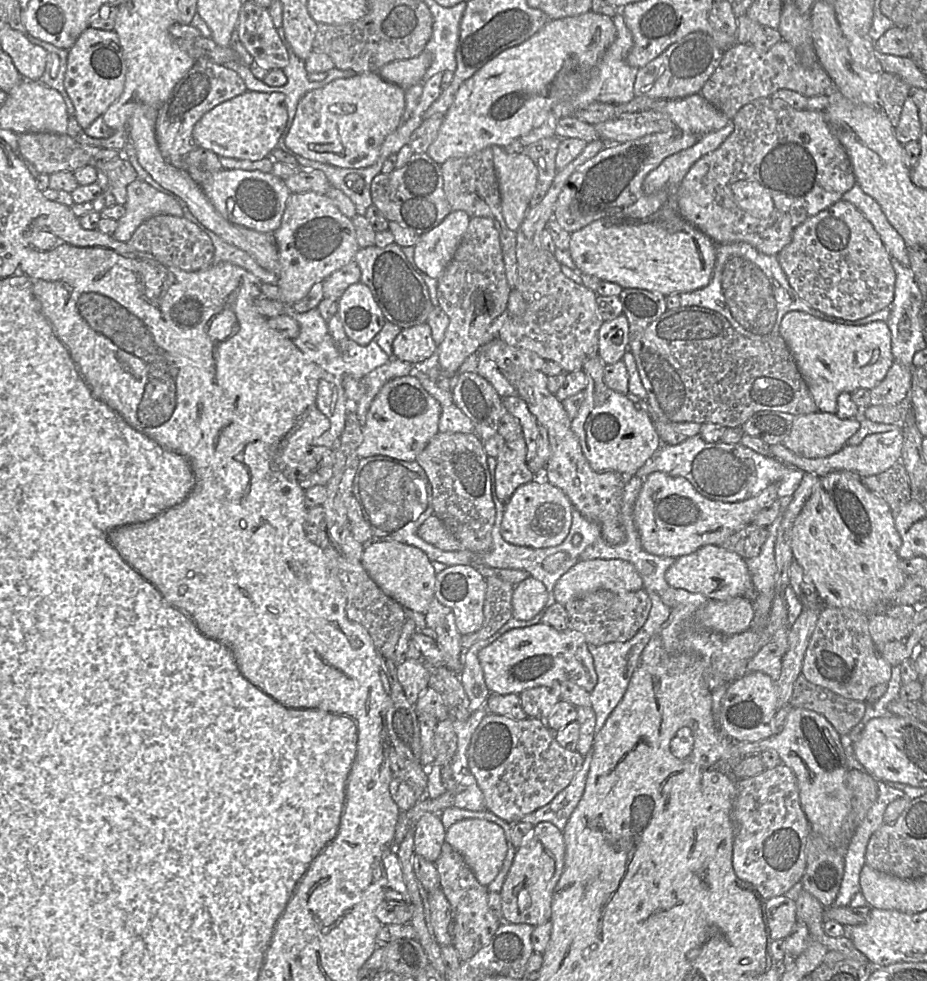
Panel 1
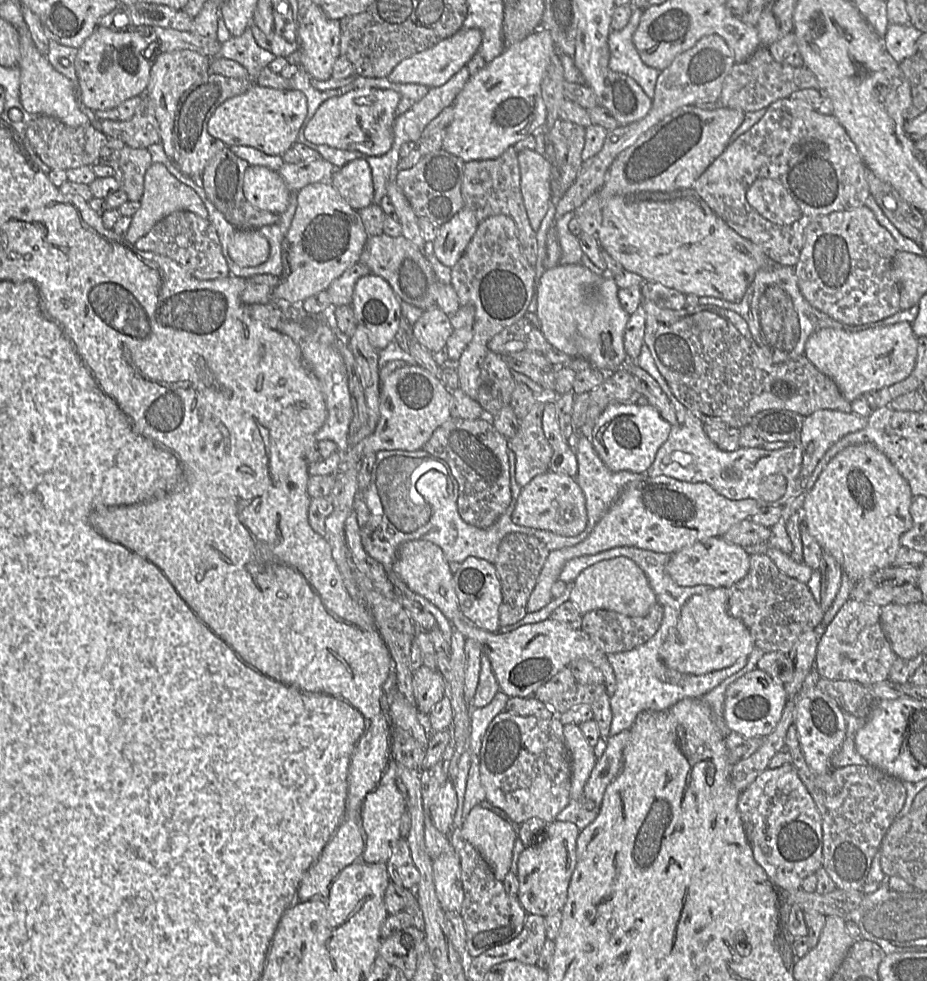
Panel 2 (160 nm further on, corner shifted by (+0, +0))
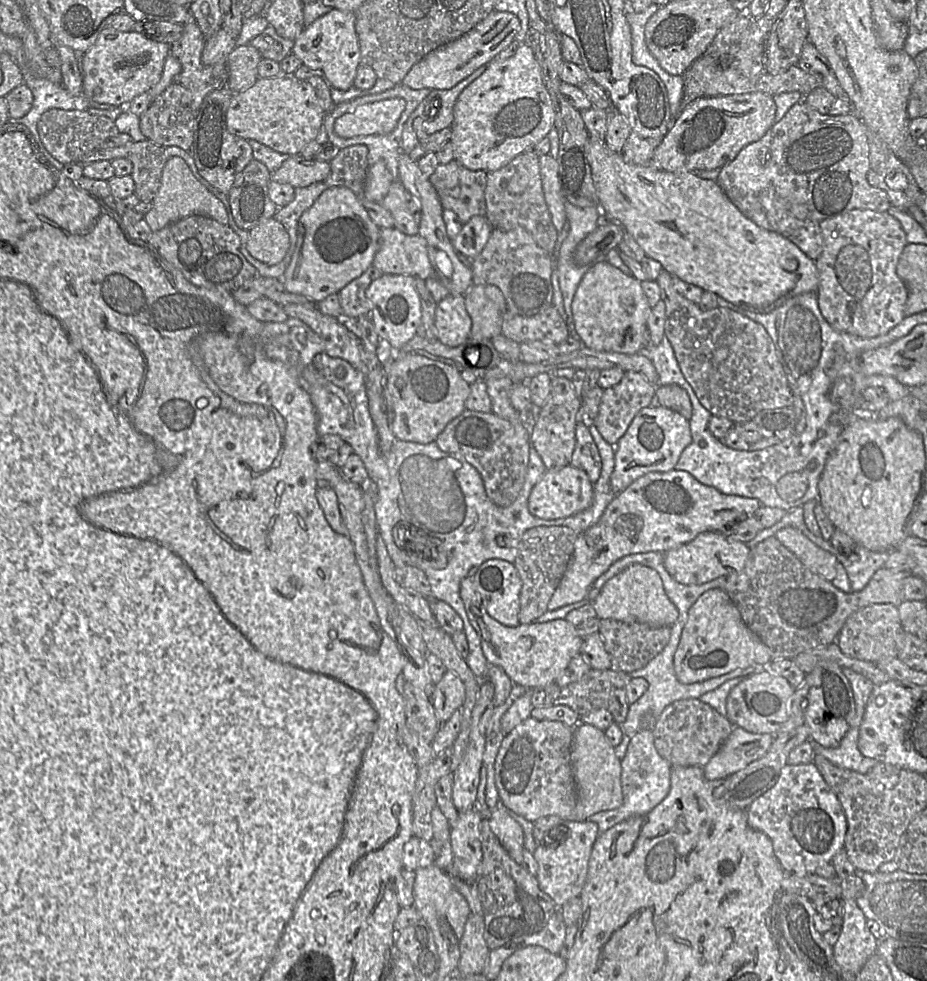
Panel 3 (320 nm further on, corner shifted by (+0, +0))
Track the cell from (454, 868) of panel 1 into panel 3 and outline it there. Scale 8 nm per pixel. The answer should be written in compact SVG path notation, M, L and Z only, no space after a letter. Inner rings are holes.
M486 818L482 823L481 842L482 860L474 884L481 901L484 940L488 948L494 950L518 937L541 930L549 918L555 912L560 912L560 909L539 888L535 875L511 858L488 827Z

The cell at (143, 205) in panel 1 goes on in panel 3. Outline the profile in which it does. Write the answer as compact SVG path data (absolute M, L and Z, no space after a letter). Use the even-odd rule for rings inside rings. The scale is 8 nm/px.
M171 157L167 160L162 171L160 188L152 200L152 205L151 210L144 215L144 220L153 232L194 214L208 216L222 224L234 221L229 204L224 204L211 193L196 178L187 162L180 157Z

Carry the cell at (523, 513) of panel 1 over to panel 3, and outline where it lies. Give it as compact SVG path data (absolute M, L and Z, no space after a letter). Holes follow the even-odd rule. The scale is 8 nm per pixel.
M570 464L547 470L533 487L528 499L531 515L543 520L566 518L587 509L594 497L594 483L587 473Z

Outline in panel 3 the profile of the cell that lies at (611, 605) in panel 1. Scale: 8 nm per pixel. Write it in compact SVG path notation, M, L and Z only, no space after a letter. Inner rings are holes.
M612 618L600 619L598 633L611 659L611 669L632 673L644 668L669 643L671 630L667 626L650 626L640 622L623 622Z

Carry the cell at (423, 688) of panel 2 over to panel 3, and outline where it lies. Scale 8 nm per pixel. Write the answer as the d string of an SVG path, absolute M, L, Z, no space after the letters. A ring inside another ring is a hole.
M447 671L442 679L433 685L431 699L437 719L444 723L452 714L460 710L465 701L465 685L452 671Z

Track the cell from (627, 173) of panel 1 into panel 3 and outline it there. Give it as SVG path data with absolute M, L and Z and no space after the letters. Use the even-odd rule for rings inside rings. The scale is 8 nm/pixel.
M762 92L696 99L679 113L669 131L655 148L648 164L658 170L672 173L722 168L735 159L745 146L761 139L776 122L775 115L774 97Z

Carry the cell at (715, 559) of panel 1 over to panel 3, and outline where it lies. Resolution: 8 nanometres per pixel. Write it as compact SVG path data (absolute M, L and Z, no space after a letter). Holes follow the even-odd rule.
M707 531L692 541L663 554L663 564L677 582L684 585L701 585L719 577L730 577L741 572L747 562L750 548L746 543L728 540L721 532Z

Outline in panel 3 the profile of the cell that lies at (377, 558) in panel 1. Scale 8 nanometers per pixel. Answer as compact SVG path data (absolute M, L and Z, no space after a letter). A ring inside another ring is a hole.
M471 577L462 580L460 596L469 622L480 636L485 658L490 665L500 667L514 685L528 690L545 687L555 682L570 660L580 652L582 638L565 619L505 626L488 614L481 595L473 588Z

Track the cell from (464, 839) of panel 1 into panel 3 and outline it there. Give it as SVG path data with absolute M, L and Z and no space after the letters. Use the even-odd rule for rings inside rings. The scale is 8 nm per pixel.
M498 809L489 811L485 818L488 827L511 858L535 875L537 862L533 852L524 845L524 832L521 825L505 811Z

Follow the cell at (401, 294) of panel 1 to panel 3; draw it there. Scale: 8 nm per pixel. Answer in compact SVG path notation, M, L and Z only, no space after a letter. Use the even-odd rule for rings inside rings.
M395 227L380 228L379 247L374 256L372 266L383 274L408 275L421 280L427 280L434 276L426 240L418 234L405 234Z

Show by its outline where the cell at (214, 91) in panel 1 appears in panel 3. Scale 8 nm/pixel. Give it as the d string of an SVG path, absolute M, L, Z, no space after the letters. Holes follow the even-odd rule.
M223 87L204 97L193 121L193 142L187 150L199 175L225 194L230 190L236 175L254 159L248 140L233 135L227 128L226 114L234 94L228 87Z

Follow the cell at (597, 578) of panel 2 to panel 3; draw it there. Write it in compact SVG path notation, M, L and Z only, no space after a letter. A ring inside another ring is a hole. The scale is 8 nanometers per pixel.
M632 564L610 578L591 603L600 619L612 618L623 622L640 622L650 626L671 627L678 619L676 606L665 593L659 574L642 564Z

